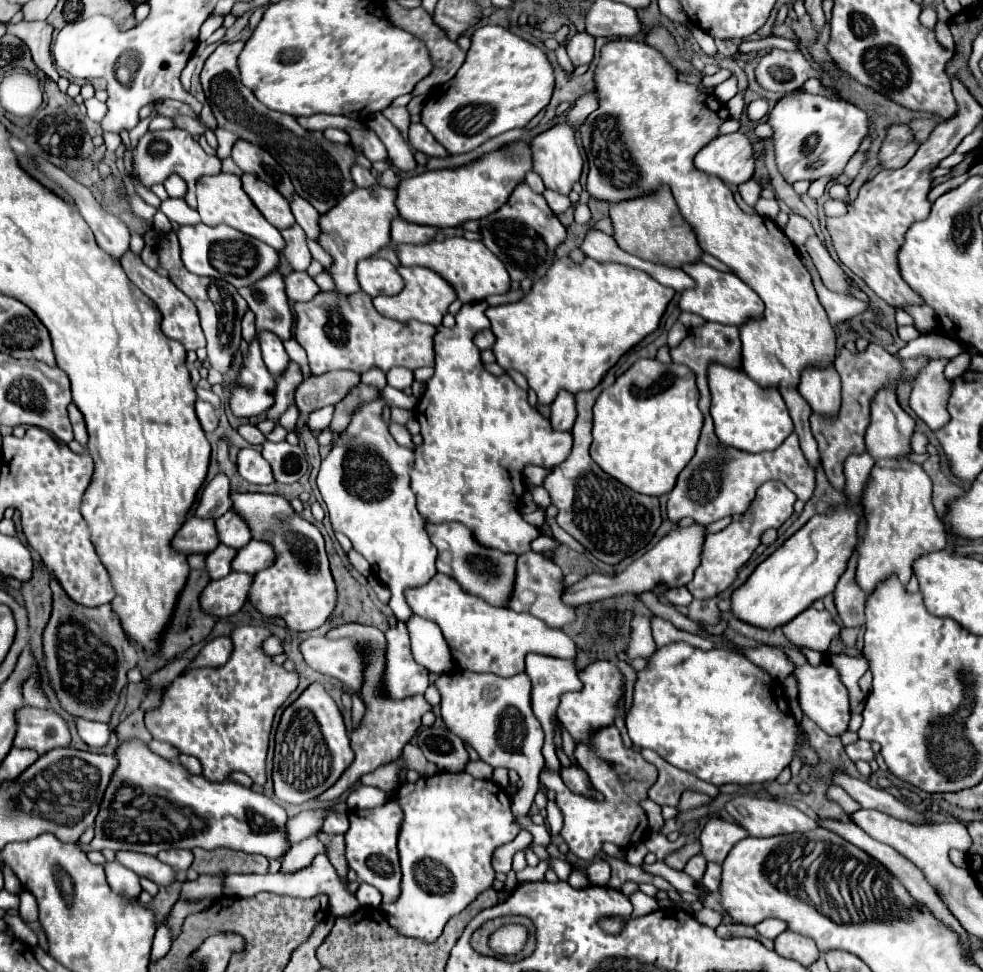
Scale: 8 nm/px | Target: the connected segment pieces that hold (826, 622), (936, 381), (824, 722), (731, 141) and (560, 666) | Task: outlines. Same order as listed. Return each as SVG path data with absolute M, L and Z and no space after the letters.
M812 606L782 626L784 636L794 646L810 648L820 654L828 654L830 644L840 634L840 630L842 628L832 620L826 610L818 612Z
M947 358L930 361L916 375L912 384L910 408L934 432L950 422L950 414L946 412L948 382L944 375L948 362Z
M786 650L786 654L792 658L792 662L796 664L796 678L798 678L798 686L800 686L800 708L802 712L812 718L824 732L828 732L830 736L842 736L848 730L850 724L850 706L848 706L848 692L844 688L844 684L838 678L838 672L830 666L828 660L824 660L820 666L810 666L808 660L804 658L804 654L800 650Z
M742 132L720 134L694 154L694 166L704 174L718 176L724 184L740 186L754 174L754 152Z
M528 654L526 656L526 674L532 680L532 710L538 716L544 732L546 732L546 742L542 748L544 754L544 768L552 772L560 773L561 763L554 752L552 746L552 720L554 720L554 710L560 704L560 696L566 692L576 692L582 690L584 684L578 676L578 668L574 664L574 660L562 660L562 658L552 658L552 656L542 656L542 654Z

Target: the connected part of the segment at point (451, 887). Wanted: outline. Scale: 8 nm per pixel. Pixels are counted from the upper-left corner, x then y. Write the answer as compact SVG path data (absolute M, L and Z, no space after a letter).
M438 772L434 776L428 776L428 778L418 778L416 782L402 782L398 792L396 792L396 802L402 806L404 810L404 820L402 820L402 826L400 826L400 834L398 834L398 852L400 852L400 866L402 866L402 894L390 902L390 904L382 904L380 908L386 912L386 920L388 924L402 936L414 936L414 938L422 938L426 942L432 942L434 938L438 938L438 934L442 934L442 928L444 924L454 916L454 914L460 914L482 890L490 888L492 882L494 882L494 870L492 870L492 852L494 848L510 842L516 838L516 834L520 832L518 824L514 822L514 816L512 816L512 810L510 810L510 804L508 804L508 794L498 786L494 784L492 780L478 780L466 772L462 774L454 774L454 772Z

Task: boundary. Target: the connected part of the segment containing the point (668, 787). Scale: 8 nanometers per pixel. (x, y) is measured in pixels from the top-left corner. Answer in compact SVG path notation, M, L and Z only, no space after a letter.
M642 748L640 754L642 754L642 758L646 762L652 762L658 768L658 780L648 792L648 798L654 800L658 806L678 806L680 794L684 790L704 792L704 794L708 794L712 798L716 798L720 794L720 790L716 786L710 786L708 782L702 782L700 778L694 778L692 774L686 774L686 772L682 772L678 768L672 768L654 750Z

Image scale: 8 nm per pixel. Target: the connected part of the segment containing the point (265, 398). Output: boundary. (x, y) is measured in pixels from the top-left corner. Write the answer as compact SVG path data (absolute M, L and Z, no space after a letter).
M254 340L244 356L244 368L238 376L238 388L232 390L230 406L236 416L258 416L274 404L274 376L268 374L260 346Z

